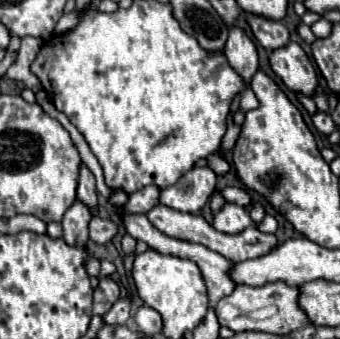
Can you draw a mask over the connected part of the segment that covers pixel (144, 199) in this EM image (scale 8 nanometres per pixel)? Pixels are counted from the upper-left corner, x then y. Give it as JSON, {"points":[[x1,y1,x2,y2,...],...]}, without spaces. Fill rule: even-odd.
{"points":[[144,188,140,192,134,192,130,194,128,198,128,204,126,204,126,210,128,212,134,212,134,214,146,214,150,208,154,208,158,204,158,198,160,198,160,188]]}

